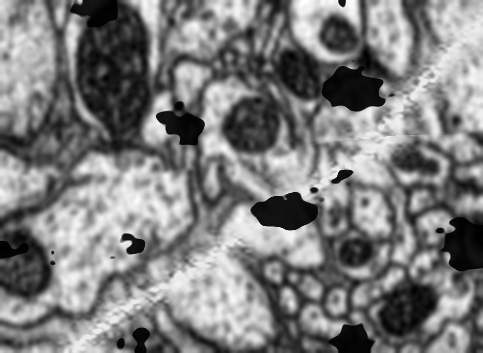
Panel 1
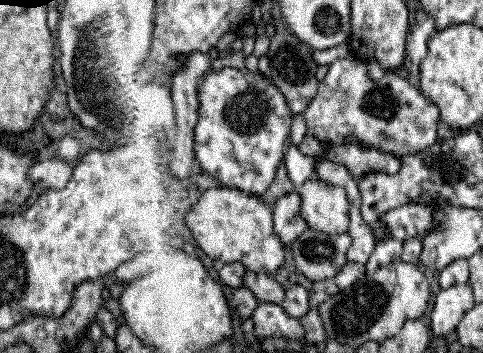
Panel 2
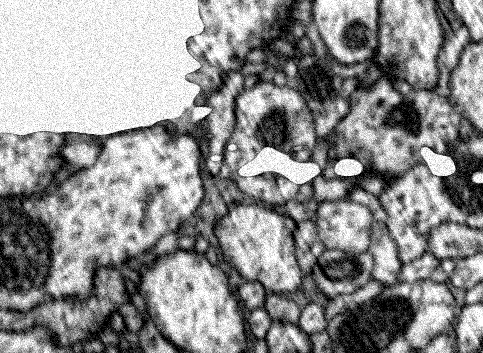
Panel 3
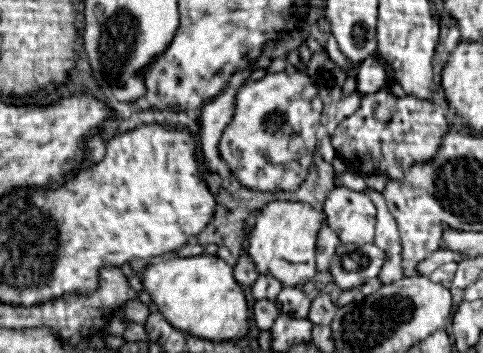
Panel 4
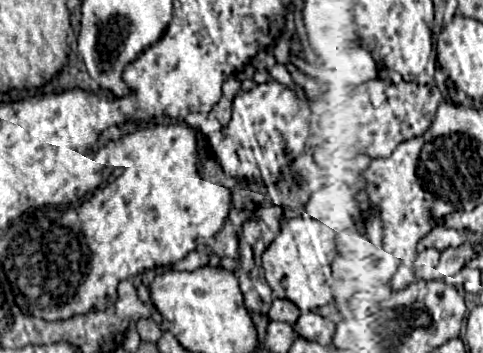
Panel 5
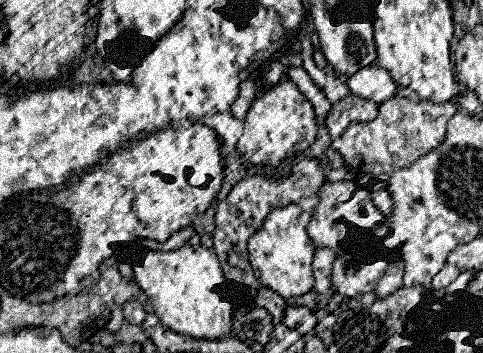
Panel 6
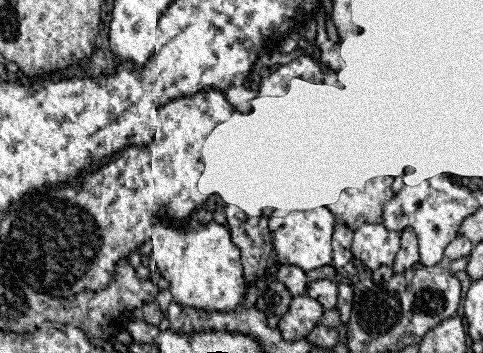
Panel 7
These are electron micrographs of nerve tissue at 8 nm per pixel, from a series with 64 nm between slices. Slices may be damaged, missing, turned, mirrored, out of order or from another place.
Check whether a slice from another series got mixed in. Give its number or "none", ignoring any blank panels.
none

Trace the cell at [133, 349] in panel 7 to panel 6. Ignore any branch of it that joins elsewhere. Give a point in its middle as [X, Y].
[125, 350]

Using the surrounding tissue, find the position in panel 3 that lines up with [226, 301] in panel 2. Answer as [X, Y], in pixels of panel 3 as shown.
[244, 319]

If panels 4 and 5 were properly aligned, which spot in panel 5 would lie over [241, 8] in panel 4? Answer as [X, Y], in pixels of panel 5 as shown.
[222, 15]

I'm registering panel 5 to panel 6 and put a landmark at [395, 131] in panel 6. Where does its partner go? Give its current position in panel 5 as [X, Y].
[380, 116]

